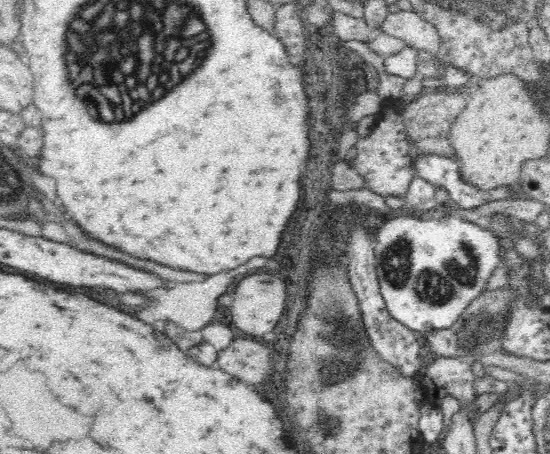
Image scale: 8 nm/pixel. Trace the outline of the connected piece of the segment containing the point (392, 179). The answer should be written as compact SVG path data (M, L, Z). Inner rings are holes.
M386 100L386 106L384 103L381 105L382 111L379 114L376 130L372 134L358 139L353 166L363 178L363 186L368 188L368 190L372 190L372 192L376 192L376 194L384 197L403 197L415 175L411 161L413 145L407 136L407 132L404 130L403 118L400 118L391 101Z

